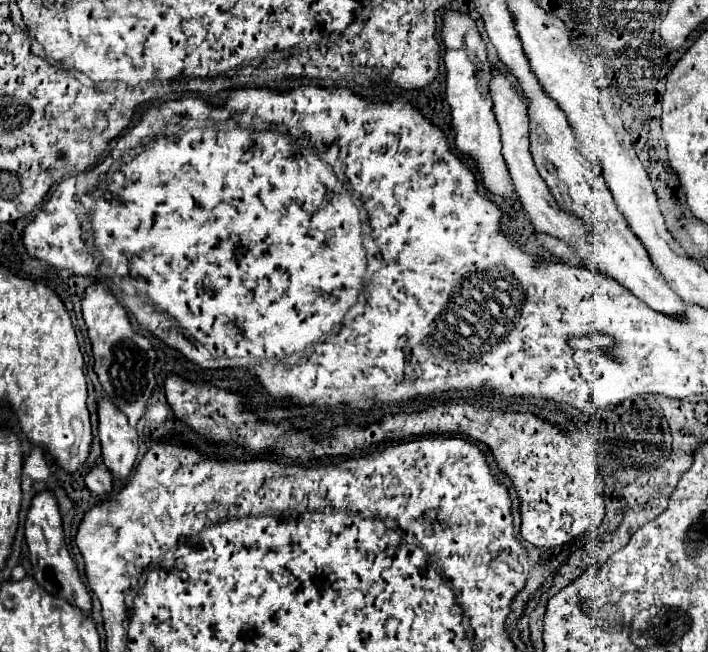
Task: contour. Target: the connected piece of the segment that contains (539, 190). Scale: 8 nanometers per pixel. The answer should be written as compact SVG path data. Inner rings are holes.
M494 70L492 74L494 74L494 78L492 78L492 84L490 84L490 90L492 90L492 100L494 100L494 114L496 114L500 130L502 130L502 156L504 156L506 166L510 170L516 194L518 194L518 198L520 198L524 210L528 212L536 230L548 232L548 234L564 238L564 240L570 240L574 236L574 220L572 220L572 216L568 216L564 210L558 208L556 200L552 198L544 180L540 178L540 174L538 174L538 170L532 162L530 150L528 150L530 142L528 142L526 104L522 102L518 92L512 88L510 80L500 70Z

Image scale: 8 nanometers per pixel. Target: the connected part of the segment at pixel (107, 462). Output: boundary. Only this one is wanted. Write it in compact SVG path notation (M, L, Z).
M100 400L98 404L98 436L104 466L112 476L128 478L138 454L138 434L108 400Z

